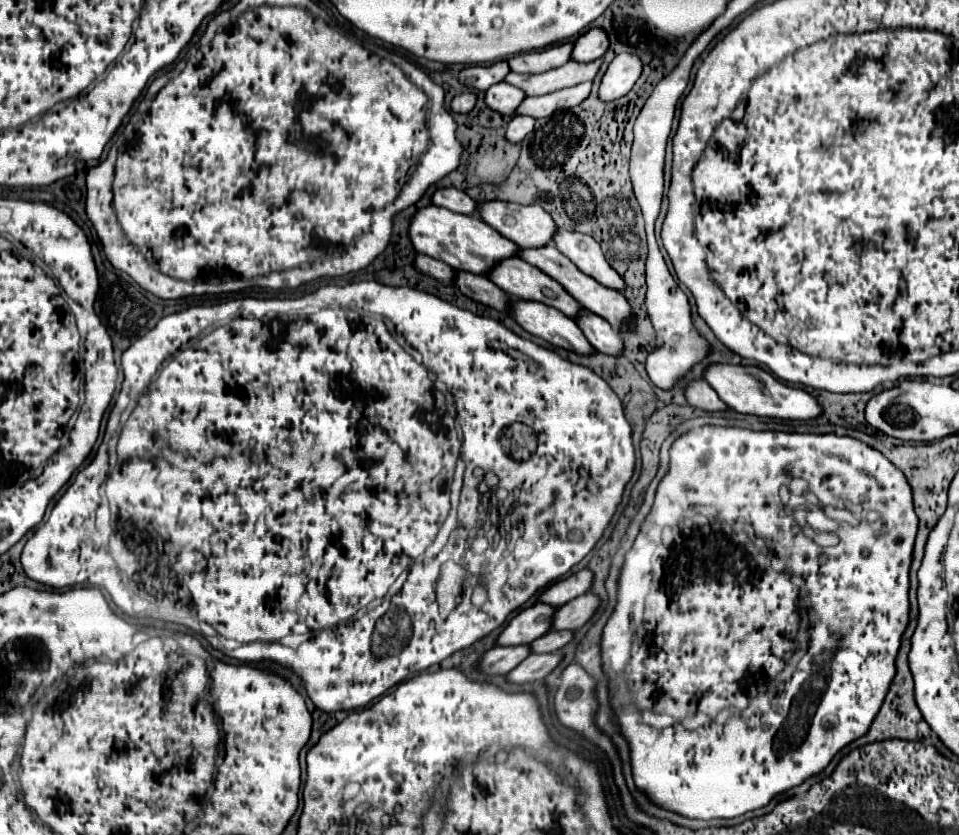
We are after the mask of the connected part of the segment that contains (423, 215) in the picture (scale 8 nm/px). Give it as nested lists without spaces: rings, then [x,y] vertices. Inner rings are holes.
[[[433,204],[419,208],[413,214],[407,232],[409,232],[409,240],[413,242],[419,254],[427,254],[435,260],[449,264],[455,270],[465,270],[471,274],[483,274],[493,264],[497,264],[497,260],[503,260],[505,256],[517,256],[517,250],[519,250],[517,244],[513,244],[511,240],[505,240],[505,236],[489,228],[477,216],[455,214],[451,210],[445,210]]]

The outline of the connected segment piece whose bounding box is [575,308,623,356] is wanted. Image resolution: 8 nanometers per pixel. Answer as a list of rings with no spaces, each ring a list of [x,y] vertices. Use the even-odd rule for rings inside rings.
[[[581,308],[575,316],[575,322],[595,350],[605,352],[605,354],[613,354],[613,356],[621,352],[621,348],[623,348],[621,338],[611,328],[611,324],[607,320],[603,320],[601,316],[593,314],[587,308]]]

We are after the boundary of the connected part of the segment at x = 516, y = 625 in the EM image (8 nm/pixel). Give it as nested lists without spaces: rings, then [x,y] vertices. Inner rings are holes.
[[[535,604],[531,608],[521,610],[515,614],[509,624],[503,628],[503,632],[497,638],[497,646],[521,646],[529,644],[531,640],[545,634],[551,626],[551,616],[555,608],[545,604]]]

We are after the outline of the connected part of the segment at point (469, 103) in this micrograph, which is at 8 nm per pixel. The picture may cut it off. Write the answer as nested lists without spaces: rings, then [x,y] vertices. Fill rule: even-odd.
[[[463,92],[463,94],[459,94],[459,96],[453,98],[453,102],[451,102],[451,112],[465,114],[465,112],[473,110],[475,100],[477,100],[477,96],[475,96],[473,92]]]

